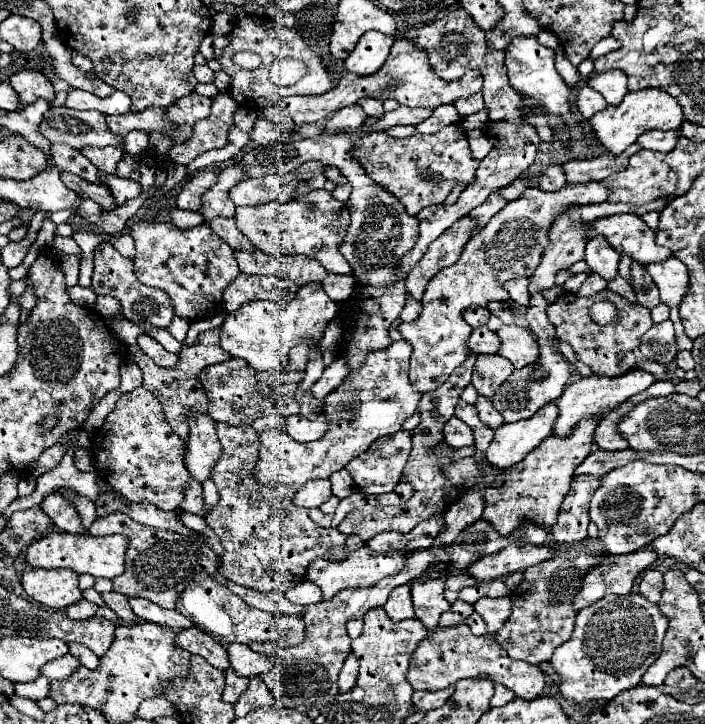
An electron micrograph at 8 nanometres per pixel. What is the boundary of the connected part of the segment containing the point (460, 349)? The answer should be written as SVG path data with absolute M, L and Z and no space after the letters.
M590 182L590 184L576 184L574 188L560 188L558 192L544 192L540 188L530 188L530 192L526 192L526 196L508 202L498 214L494 214L494 218L486 224L486 228L478 234L472 236L472 240L464 246L460 258L452 264L442 268L426 286L426 292L422 296L422 312L420 316L406 324L400 324L400 334L402 338L412 346L412 356L410 356L410 384L414 390L418 390L420 394L428 394L436 388L440 388L446 378L452 374L452 370L456 366L460 366L464 360L468 360L468 356L472 354L468 348L468 338L473 331L462 318L464 310L470 306L488 306L490 300L510 300L508 290L504 288L504 282L512 280L512 278L520 278L520 276L530 276L534 274L534 270L538 268L538 264L542 262L542 254L544 248L550 244L548 240L548 232L552 228L552 222L562 214L568 212L570 208L580 208L580 206L588 206L588 204L598 204L604 202L608 196L608 188L604 188L600 182Z

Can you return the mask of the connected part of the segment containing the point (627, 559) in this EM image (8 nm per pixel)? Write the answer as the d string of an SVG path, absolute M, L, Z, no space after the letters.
M642 548L634 554L618 556L612 562L602 562L592 568L582 584L574 600L574 610L592 606L596 600L604 598L606 594L628 594L636 576L648 568L658 556L650 552L650 548Z

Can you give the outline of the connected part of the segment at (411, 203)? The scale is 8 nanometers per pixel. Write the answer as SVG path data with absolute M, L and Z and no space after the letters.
M458 124L446 126L436 134L414 134L410 138L392 138L384 132L374 132L358 142L354 156L372 180L386 186L412 216L426 206L442 204L456 184L470 186L480 164L472 156L466 132Z

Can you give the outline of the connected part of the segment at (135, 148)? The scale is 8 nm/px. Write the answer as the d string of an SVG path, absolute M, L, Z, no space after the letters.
M133 130L124 139L125 150L131 155L139 155L148 148L148 135L142 130Z

